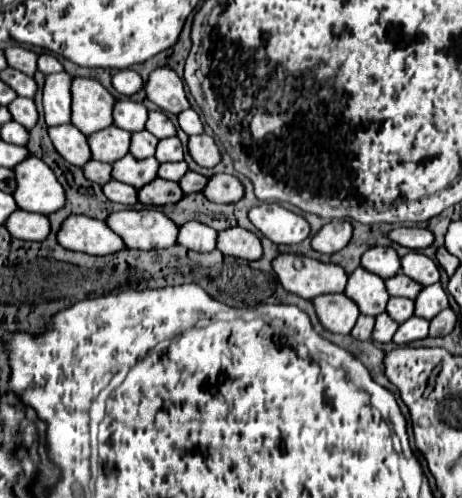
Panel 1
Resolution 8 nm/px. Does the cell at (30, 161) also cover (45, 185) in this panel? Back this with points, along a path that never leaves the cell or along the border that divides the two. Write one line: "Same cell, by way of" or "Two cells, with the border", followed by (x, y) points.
Same cell, by way of (38, 172)

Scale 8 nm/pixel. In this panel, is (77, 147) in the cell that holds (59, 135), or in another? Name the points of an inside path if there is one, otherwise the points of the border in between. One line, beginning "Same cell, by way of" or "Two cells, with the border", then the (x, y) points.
Same cell, by way of (67, 145)

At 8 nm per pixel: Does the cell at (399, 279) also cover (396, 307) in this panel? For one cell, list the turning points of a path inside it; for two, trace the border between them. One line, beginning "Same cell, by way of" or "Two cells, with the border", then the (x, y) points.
Two cells, with the border (390, 297), (401, 297), (414, 300)

